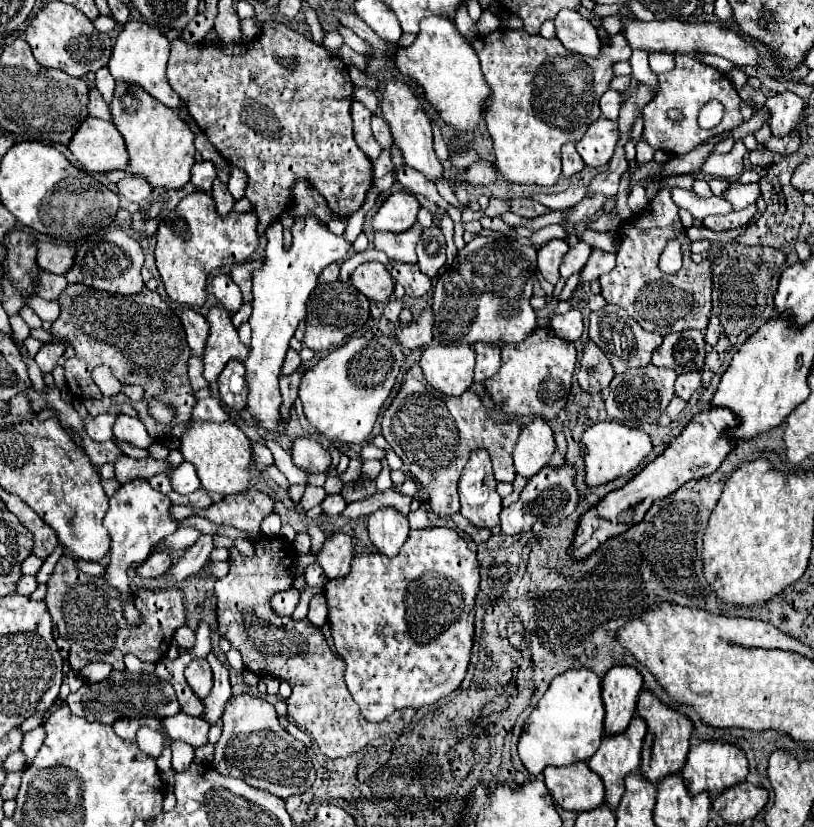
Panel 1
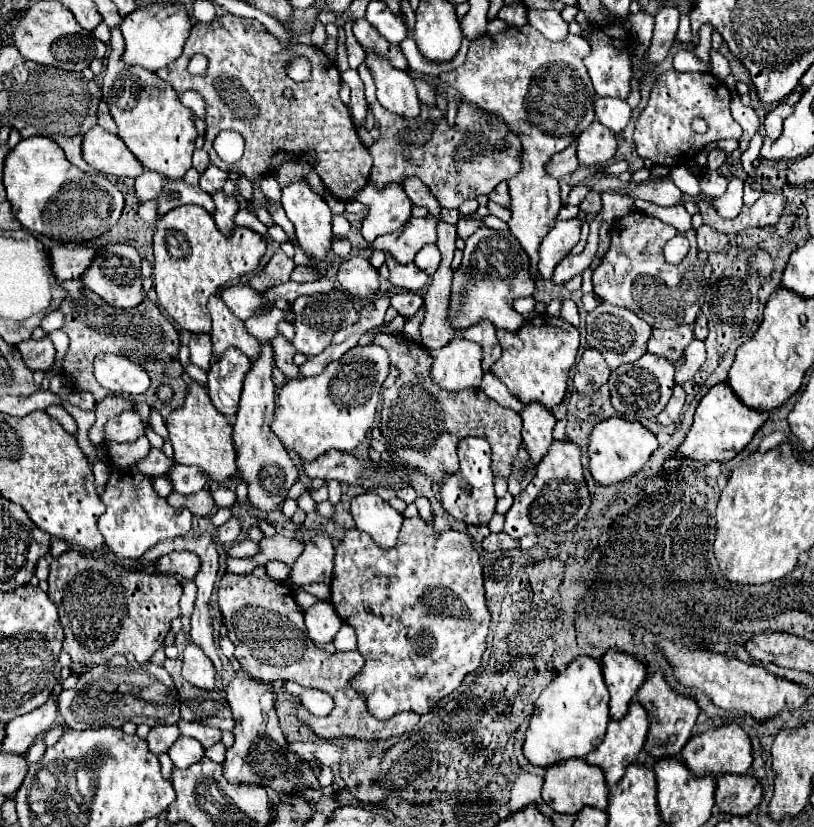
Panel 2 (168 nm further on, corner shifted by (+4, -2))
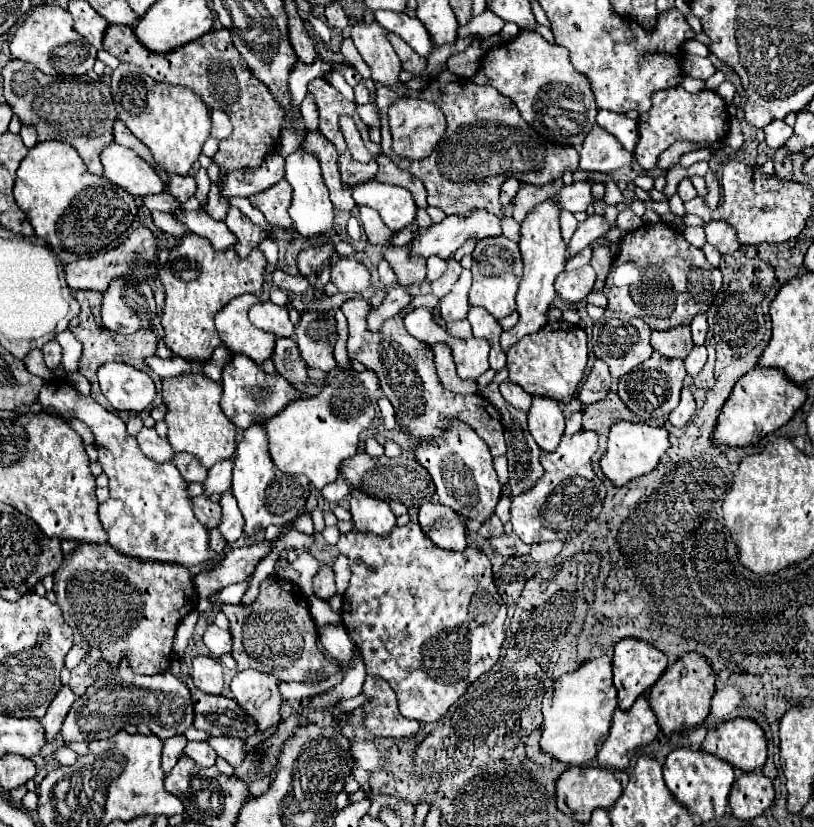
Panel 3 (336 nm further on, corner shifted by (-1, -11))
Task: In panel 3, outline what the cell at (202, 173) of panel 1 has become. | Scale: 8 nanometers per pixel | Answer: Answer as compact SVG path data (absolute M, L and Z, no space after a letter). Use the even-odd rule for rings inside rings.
M270 152L262 162L262 168L246 168L246 170L232 170L226 176L226 184L222 190L224 198L232 196L252 196L258 192L268 190L276 182L284 178L284 160L276 152Z

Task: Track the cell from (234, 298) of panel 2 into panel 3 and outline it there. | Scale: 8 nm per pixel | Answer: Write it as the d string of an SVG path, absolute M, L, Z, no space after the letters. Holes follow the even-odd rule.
M274 302L256 304L248 312L250 322L260 330L274 332L276 336L294 336L294 324L290 322L288 310L284 306L276 306Z

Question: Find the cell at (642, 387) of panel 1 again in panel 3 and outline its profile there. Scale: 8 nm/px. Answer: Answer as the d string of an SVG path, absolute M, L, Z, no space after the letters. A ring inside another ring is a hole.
M654 352L646 362L642 362L638 368L630 370L626 376L620 378L618 396L642 422L650 426L664 426L666 430L670 430L674 426L668 422L668 416L678 406L684 376L686 376L684 360L664 358L658 352Z

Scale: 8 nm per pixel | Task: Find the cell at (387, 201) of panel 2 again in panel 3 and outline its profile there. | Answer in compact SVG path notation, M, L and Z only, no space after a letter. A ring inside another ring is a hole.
M368 180L368 182L356 184L352 192L354 192L356 204L366 204L374 208L380 214L382 222L392 232L402 230L416 218L416 204L412 200L410 190L406 188Z

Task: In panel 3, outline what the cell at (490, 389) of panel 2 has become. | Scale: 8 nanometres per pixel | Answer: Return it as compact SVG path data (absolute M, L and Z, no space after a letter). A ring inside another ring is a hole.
M508 380L508 382L502 382L502 384L500 384L500 392L502 392L502 396L504 396L512 406L528 412L530 402L532 402L532 396L530 396L526 390L522 390L518 384L514 384L514 382L510 382L510 380Z

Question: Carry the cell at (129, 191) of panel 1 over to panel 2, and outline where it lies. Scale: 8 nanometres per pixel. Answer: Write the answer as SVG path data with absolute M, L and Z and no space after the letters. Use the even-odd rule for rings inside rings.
M153 171L141 173L139 177L135 177L135 185L133 185L135 199L137 199L139 203L155 199L155 197L161 193L161 185L163 185L163 177L161 177L161 175L157 175L157 173L153 173Z

